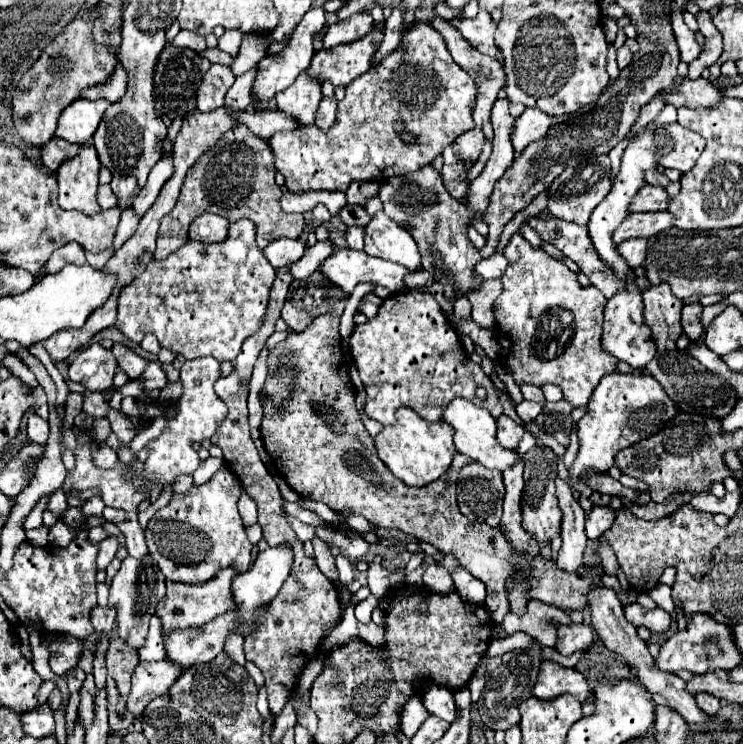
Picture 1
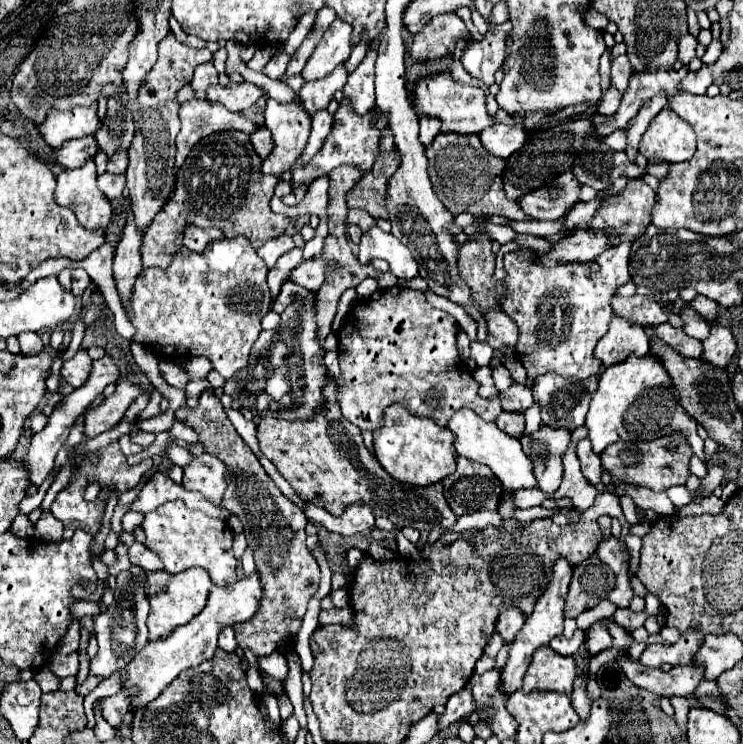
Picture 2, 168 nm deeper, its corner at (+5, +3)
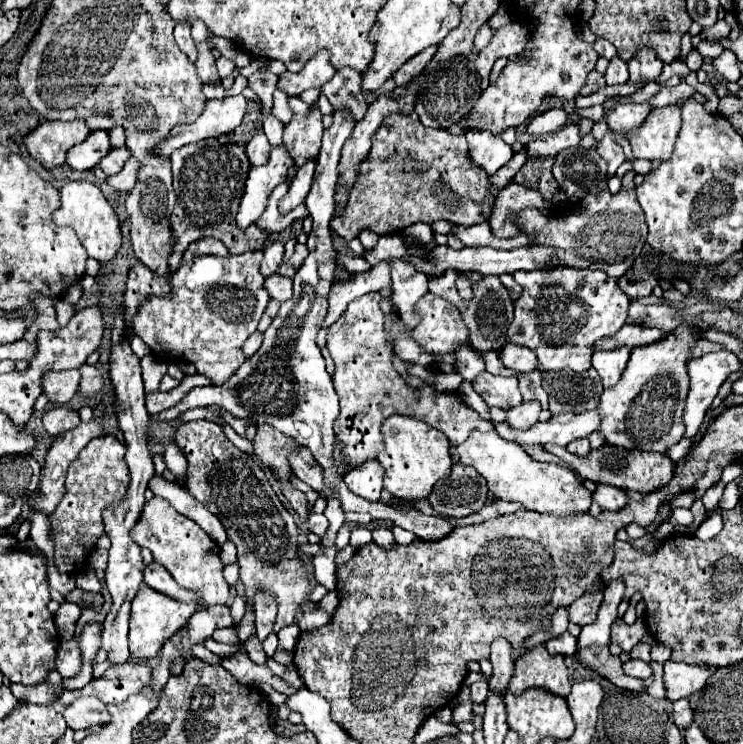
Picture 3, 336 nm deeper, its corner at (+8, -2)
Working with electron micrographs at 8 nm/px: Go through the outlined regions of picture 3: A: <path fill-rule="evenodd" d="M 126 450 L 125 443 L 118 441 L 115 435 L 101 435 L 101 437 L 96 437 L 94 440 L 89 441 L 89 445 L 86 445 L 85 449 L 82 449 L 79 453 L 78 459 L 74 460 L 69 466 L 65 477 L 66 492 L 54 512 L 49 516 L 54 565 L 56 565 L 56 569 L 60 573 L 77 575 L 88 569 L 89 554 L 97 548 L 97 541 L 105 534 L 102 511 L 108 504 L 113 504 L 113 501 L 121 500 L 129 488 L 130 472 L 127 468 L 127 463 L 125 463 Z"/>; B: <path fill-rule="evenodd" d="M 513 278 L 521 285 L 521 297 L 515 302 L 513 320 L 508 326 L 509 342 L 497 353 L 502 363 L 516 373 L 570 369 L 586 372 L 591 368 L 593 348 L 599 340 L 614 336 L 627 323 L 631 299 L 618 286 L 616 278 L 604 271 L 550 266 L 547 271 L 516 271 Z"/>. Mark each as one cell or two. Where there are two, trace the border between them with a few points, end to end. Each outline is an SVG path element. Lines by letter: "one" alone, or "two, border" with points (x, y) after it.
A: one
B: two, border (508, 342), (519, 343), (528, 347), (536, 357), (537, 369)

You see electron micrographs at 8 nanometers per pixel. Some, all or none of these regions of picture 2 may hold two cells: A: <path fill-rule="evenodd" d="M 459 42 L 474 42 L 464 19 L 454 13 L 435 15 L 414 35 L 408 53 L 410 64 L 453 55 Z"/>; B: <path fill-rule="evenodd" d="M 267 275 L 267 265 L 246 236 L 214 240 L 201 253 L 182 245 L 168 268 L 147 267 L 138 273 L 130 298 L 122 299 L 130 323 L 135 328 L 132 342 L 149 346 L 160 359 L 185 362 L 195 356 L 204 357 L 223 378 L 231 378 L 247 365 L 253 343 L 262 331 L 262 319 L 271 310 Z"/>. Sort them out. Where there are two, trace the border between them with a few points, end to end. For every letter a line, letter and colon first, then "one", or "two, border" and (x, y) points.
A: one
B: one

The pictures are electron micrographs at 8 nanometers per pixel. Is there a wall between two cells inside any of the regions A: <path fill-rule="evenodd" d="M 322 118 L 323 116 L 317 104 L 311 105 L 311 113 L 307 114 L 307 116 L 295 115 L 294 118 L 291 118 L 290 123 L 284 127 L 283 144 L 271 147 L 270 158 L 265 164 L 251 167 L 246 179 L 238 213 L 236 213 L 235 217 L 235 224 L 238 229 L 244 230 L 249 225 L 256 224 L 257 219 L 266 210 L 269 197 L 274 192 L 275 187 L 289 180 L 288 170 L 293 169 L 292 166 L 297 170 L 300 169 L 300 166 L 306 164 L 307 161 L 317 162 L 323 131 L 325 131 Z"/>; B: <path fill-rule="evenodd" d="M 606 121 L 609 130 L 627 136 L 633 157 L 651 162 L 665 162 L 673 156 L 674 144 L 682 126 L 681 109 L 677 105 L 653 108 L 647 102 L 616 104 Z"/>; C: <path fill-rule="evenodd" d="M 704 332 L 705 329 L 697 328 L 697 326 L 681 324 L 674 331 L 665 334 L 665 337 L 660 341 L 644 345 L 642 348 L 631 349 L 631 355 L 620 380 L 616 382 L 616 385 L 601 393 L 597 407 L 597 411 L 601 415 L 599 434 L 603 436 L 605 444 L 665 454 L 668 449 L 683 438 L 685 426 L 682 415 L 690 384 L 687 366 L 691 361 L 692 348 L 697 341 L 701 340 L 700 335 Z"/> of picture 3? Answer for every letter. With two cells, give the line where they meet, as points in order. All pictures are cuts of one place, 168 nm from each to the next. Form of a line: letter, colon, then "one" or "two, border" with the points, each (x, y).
A: two, border (284, 144), (292, 158), (293, 165)
B: two, border (653, 108), (640, 123), (627, 135)
C: one

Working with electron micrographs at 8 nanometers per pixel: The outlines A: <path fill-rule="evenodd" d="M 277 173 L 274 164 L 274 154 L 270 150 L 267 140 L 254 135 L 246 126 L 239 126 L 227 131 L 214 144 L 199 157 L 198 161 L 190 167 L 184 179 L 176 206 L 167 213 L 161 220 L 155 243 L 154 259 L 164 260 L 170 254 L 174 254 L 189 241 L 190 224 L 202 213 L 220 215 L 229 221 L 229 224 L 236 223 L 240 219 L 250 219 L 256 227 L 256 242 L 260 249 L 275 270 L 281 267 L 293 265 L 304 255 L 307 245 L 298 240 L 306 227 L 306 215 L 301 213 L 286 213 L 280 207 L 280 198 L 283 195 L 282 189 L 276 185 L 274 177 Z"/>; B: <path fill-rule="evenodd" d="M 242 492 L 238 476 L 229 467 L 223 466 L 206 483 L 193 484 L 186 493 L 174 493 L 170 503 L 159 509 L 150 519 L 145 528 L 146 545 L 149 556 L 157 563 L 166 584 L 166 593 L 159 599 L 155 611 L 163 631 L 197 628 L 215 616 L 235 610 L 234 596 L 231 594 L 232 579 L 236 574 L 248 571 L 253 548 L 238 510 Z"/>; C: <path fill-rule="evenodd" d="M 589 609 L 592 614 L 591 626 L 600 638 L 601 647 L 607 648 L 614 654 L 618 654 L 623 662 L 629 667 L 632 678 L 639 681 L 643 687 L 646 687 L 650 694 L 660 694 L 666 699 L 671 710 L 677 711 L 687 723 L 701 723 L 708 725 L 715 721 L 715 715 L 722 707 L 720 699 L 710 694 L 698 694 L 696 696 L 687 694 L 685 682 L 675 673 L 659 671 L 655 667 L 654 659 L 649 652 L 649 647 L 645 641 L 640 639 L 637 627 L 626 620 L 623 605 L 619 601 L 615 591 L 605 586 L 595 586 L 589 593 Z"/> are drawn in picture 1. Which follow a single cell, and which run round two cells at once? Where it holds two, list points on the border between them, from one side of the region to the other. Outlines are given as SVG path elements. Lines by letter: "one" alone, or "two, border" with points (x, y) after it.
A: two, border (297, 239), (286, 236), (275, 238), (264, 249)
B: two, border (237, 573), (229, 565), (218, 570), (208, 580), (197, 584), (165, 579)
C: two, border (694, 696), (695, 704), (706, 714), (714, 717)

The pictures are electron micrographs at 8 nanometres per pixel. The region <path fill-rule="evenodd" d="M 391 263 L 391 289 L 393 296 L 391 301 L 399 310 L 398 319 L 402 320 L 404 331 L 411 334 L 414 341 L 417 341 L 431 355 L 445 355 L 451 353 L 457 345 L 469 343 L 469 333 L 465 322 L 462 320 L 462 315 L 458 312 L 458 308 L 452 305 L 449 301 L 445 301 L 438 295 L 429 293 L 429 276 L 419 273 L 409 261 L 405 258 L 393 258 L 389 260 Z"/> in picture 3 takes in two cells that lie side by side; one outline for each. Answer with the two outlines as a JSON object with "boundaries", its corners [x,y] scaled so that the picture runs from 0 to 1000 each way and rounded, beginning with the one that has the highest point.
{"boundaries":[[[[529,347],[524,349],[526,353],[526,388],[529,390],[529,398],[526,405],[529,410],[533,410],[537,417],[536,429],[541,430],[544,445],[553,449],[559,438],[563,438],[565,433],[564,419],[560,417],[560,409],[571,397],[577,394],[577,371],[564,367],[556,356],[552,356],[550,351],[545,351],[545,347]]],[[[576,394],[560,409],[565,433],[553,448],[580,477],[607,474],[615,464],[631,461],[631,448],[616,414],[590,397]]]]}

